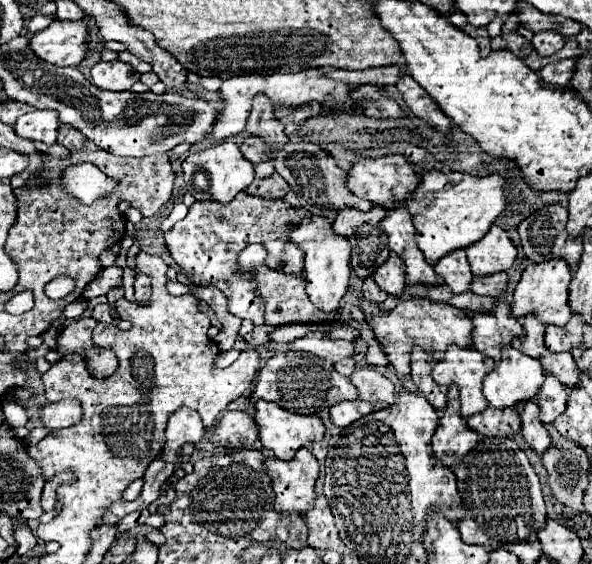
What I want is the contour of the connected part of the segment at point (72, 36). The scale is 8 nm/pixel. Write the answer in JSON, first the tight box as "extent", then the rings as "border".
{"extent":[31,17,89,67],"border":[[[87,17],[79,21],[53,21],[31,39],[31,49],[43,61],[61,67],[77,67],[87,53],[89,45]]]}

